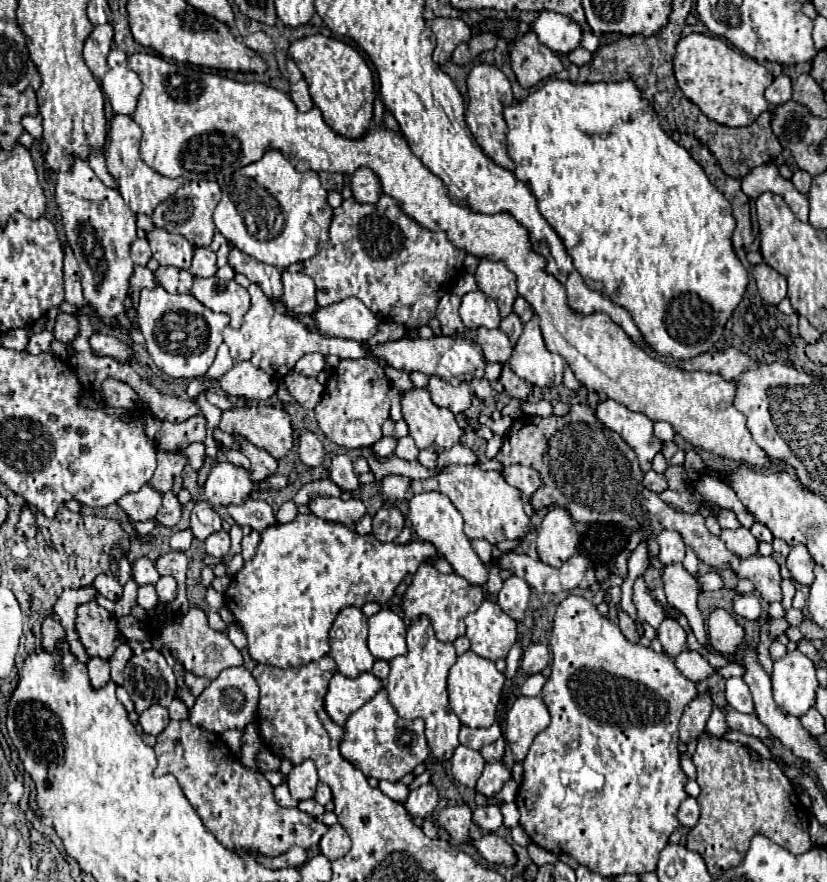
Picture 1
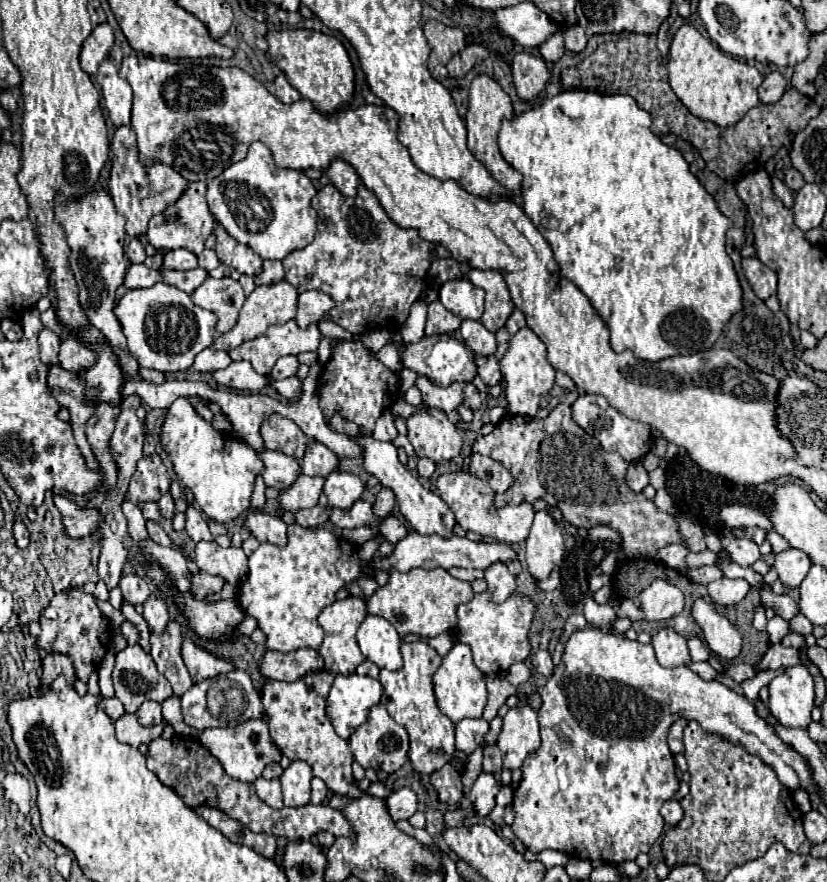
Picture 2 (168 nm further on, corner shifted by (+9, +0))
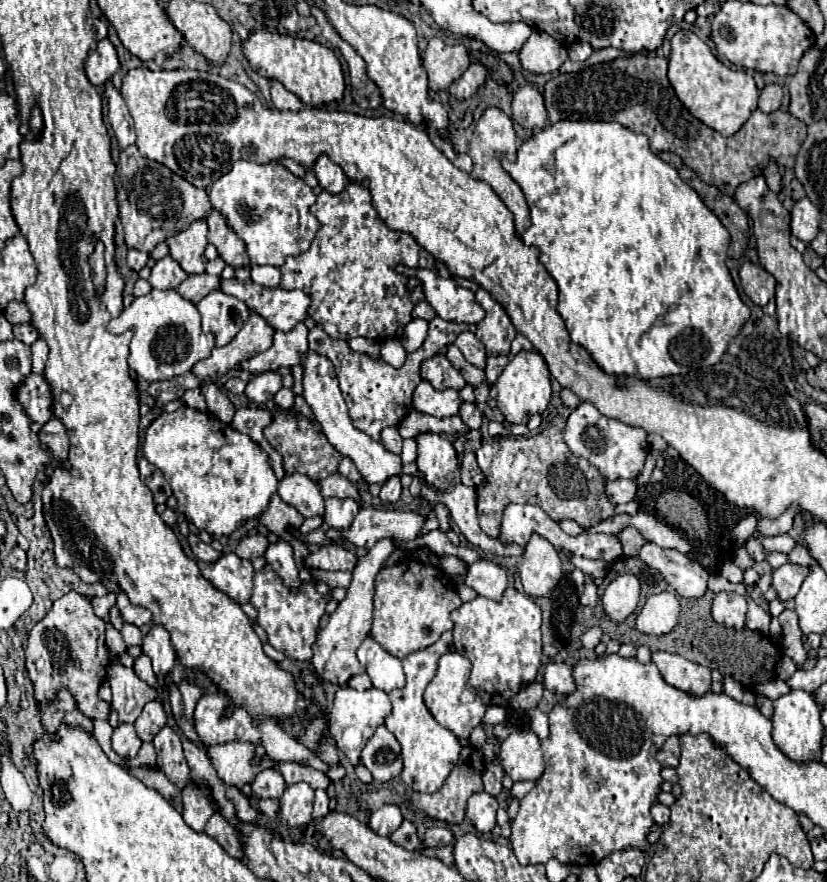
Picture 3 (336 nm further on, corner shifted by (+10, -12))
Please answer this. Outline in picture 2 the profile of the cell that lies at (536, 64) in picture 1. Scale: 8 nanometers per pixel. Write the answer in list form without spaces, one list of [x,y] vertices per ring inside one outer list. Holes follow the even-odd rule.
[[[519,52],[515,54],[511,62],[511,72],[513,72],[513,82],[517,88],[519,98],[523,100],[533,100],[547,84],[549,80],[549,68],[541,56],[533,56],[529,52]]]

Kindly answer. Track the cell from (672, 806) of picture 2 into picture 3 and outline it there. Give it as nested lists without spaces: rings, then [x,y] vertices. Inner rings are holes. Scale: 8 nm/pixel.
[[[660,802],[652,804],[650,812],[652,812],[654,822],[656,822],[656,824],[660,824],[660,826],[662,826],[662,824],[666,824],[666,822],[670,820],[670,808],[668,808],[668,806],[664,806],[664,804],[660,804]]]

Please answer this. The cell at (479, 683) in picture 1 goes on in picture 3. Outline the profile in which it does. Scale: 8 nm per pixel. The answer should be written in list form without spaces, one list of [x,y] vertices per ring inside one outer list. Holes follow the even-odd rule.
[[[446,652],[438,660],[438,670],[432,682],[428,684],[424,692],[424,704],[430,710],[430,714],[448,730],[452,730],[458,738],[468,738],[470,732],[480,726],[482,716],[486,712],[486,706],[482,704],[480,696],[474,692],[474,688],[468,684],[470,676],[470,660],[458,652]]]

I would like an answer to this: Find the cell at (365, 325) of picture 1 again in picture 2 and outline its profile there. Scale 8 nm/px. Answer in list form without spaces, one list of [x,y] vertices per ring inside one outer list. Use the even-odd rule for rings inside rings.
[[[309,290],[309,292],[301,292],[299,294],[299,310],[297,310],[297,324],[299,328],[307,328],[309,324],[319,324],[321,320],[329,320],[329,312],[331,308],[335,308],[335,300],[331,300],[331,296],[317,292],[317,290]]]

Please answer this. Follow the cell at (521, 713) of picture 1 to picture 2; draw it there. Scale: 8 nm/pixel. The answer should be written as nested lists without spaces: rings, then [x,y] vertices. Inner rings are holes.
[[[529,704],[513,706],[503,716],[503,728],[497,738],[497,746],[503,752],[503,768],[521,768],[523,760],[535,752],[541,744],[537,710]]]

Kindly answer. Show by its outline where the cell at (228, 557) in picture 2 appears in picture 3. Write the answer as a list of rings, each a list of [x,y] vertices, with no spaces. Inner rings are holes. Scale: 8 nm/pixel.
[[[222,554],[220,560],[212,564],[198,562],[204,578],[208,578],[218,590],[228,594],[234,602],[246,604],[252,596],[254,568],[250,560],[242,560],[236,554]]]

